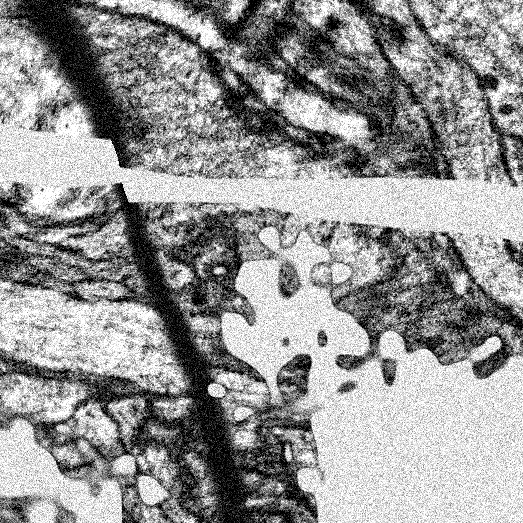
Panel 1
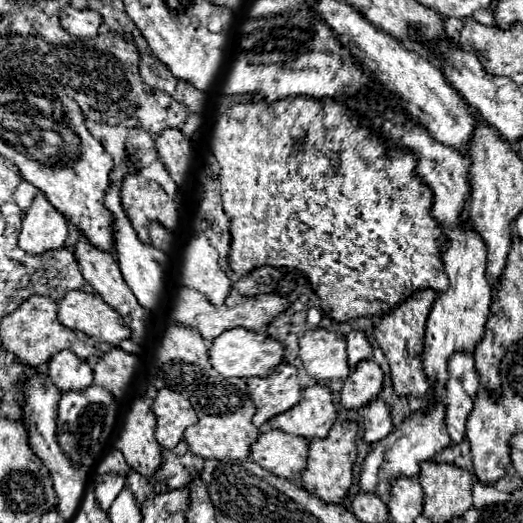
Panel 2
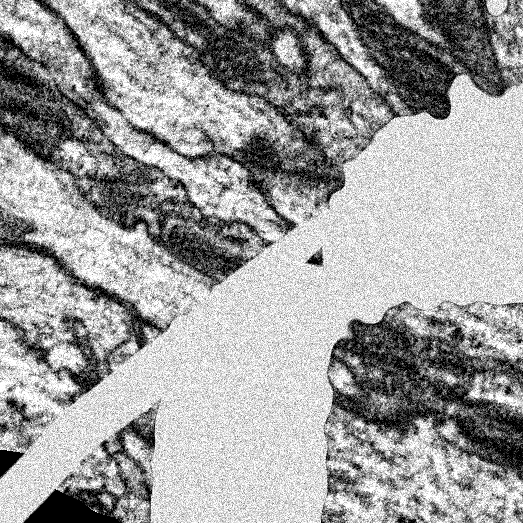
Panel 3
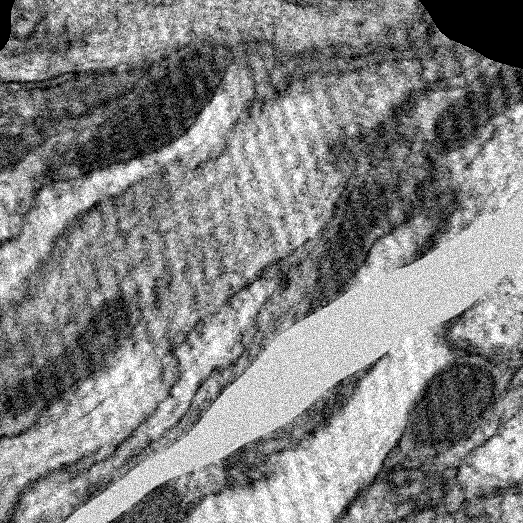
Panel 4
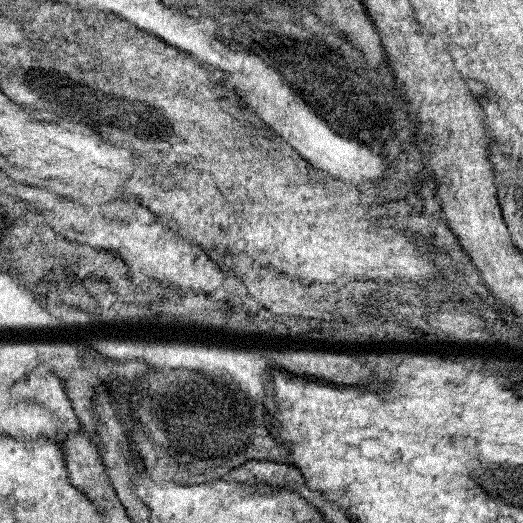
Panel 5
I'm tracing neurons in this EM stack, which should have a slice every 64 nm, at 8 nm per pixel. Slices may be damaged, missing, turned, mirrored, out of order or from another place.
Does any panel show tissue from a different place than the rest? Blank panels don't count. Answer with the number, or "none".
2

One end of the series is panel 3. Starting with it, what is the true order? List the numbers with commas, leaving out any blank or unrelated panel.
3, 4, 5, 1

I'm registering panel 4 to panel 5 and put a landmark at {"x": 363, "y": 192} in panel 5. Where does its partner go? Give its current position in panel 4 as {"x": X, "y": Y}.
{"x": 237, "y": 117}

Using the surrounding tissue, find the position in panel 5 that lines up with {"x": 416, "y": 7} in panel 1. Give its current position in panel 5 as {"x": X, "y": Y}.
{"x": 418, "y": 16}

